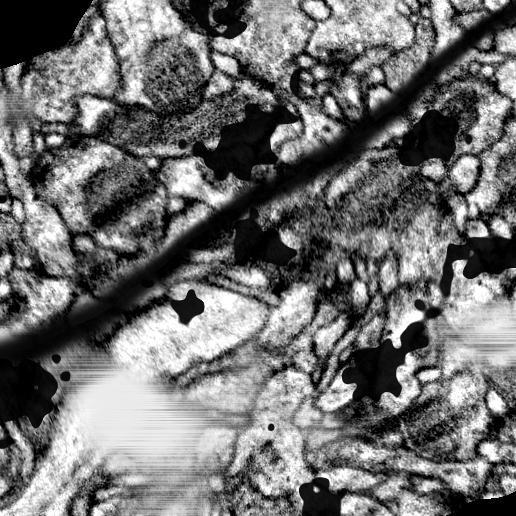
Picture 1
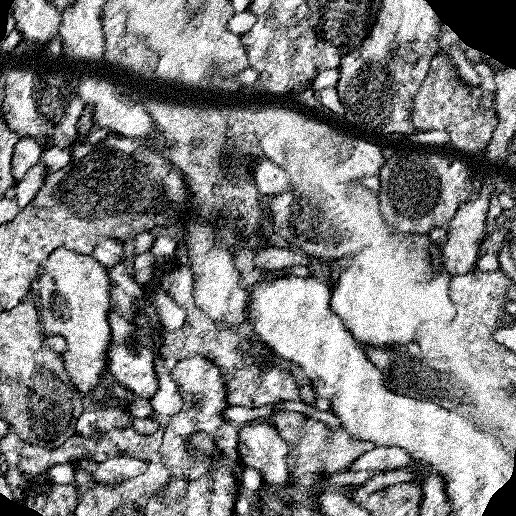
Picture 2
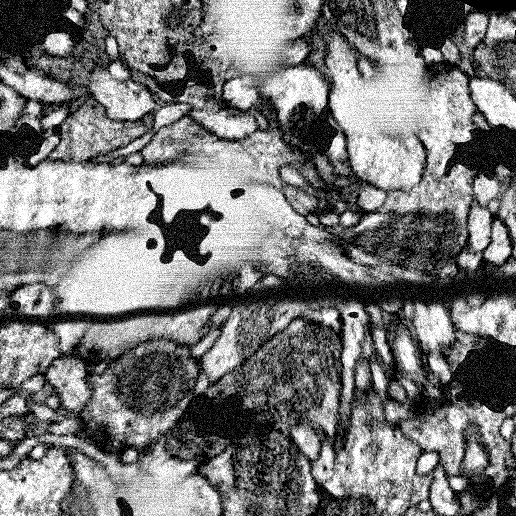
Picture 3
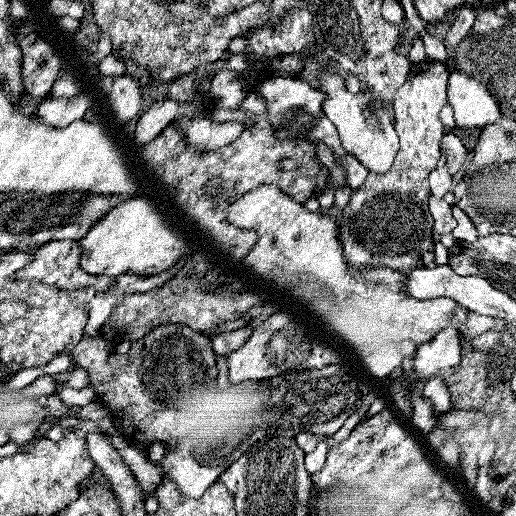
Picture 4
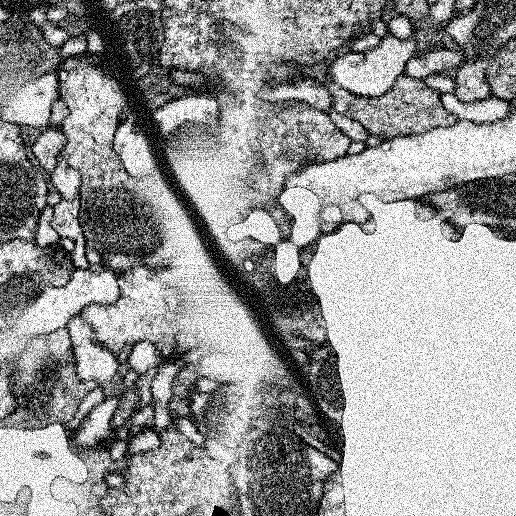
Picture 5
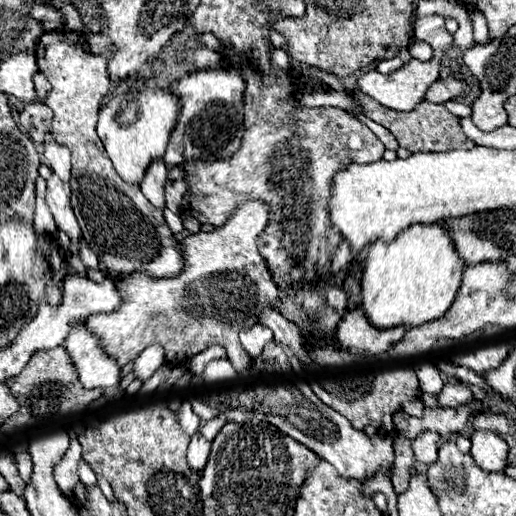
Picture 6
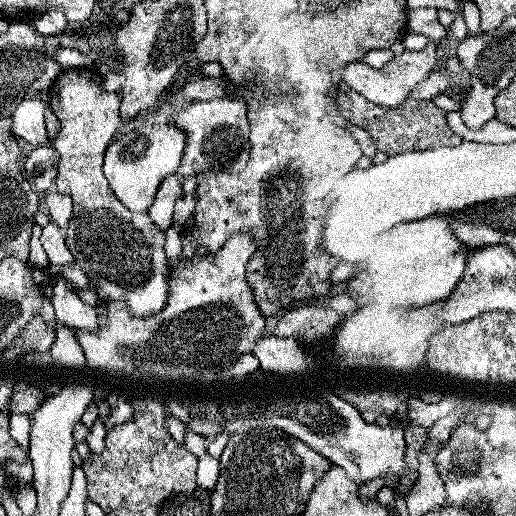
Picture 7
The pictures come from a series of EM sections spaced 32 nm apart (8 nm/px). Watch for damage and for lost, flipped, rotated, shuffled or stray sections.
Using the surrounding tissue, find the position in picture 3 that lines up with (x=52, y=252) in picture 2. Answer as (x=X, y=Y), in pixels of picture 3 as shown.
(x=419, y=171)

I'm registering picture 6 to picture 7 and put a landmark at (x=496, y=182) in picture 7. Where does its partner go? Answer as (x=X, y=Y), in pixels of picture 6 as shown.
(x=509, y=189)

